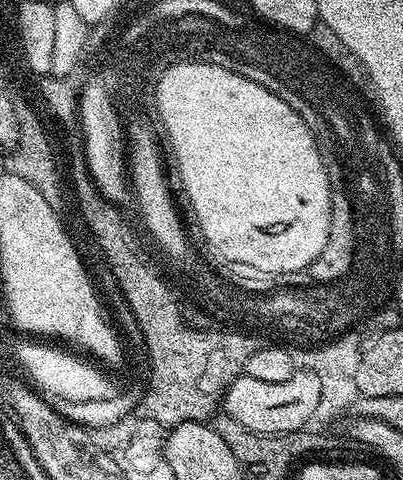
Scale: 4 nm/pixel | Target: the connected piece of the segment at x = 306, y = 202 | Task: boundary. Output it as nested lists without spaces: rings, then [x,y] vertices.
[[[180,61],[176,65],[172,65],[160,77],[156,83],[156,90],[154,92],[154,100],[156,99],[156,109],[160,112],[160,121],[164,124],[164,129],[168,132],[168,141],[172,144],[172,153],[176,156],[176,169],[180,172],[180,181],[184,184],[184,193],[188,196],[188,201],[192,204],[192,213],[196,216],[195,224],[204,230],[206,237],[211,239],[212,246],[221,251],[227,251],[229,256],[237,259],[246,259],[247,265],[260,265],[261,271],[274,271],[277,275],[288,275],[288,265],[296,265],[296,275],[303,274],[310,263],[314,263],[318,259],[318,255],[322,254],[326,247],[328,236],[330,235],[330,219],[332,209],[332,188],[328,182],[328,172],[320,158],[320,152],[316,146],[316,140],[312,138],[312,132],[306,127],[306,123],[302,123],[302,119],[290,105],[282,99],[278,99],[278,95],[274,95],[266,87],[262,87],[258,83],[254,83],[250,79],[246,79],[240,71],[224,70],[220,66],[211,65],[208,62],[200,61]]]

